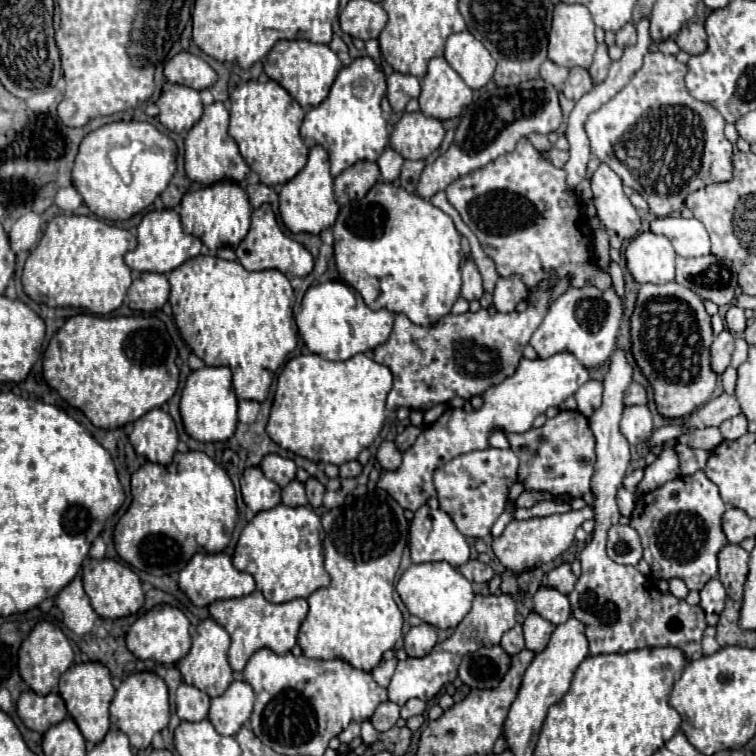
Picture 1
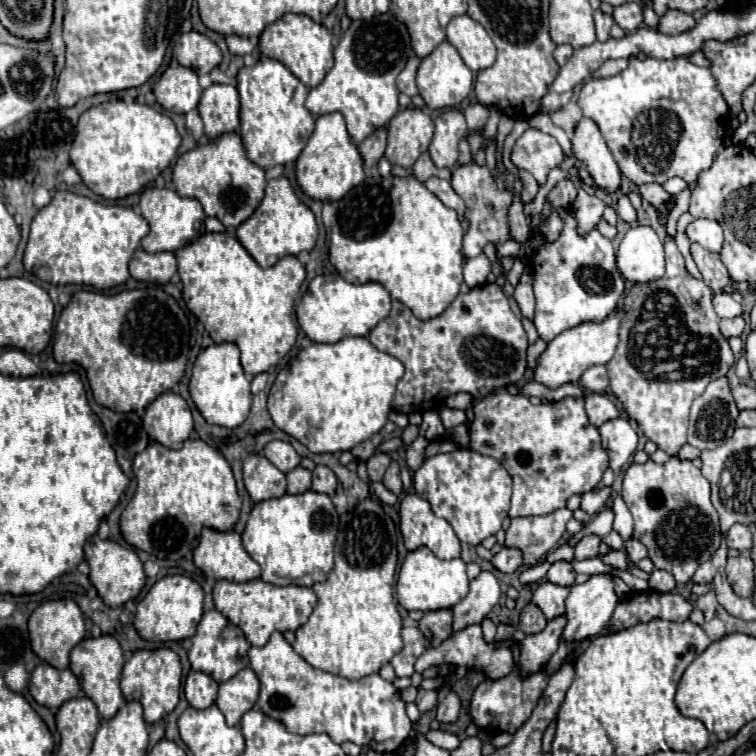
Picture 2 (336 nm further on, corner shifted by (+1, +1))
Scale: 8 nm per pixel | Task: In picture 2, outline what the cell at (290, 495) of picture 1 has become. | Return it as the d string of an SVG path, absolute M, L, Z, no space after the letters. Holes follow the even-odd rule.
M304 467L292 469L290 473L286 473L286 479L288 479L288 493L292 493L292 495L304 493L312 485L312 473Z

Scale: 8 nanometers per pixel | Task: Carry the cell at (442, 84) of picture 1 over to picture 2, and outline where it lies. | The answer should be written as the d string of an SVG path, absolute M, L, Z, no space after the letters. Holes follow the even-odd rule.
M440 43L426 59L422 59L420 67L418 67L418 75L416 75L416 85L418 91L422 95L422 99L426 101L426 105L430 109L446 109L446 107L456 107L460 105L468 93L472 91L474 85L474 73L464 65L462 57L458 55L458 51L448 43Z

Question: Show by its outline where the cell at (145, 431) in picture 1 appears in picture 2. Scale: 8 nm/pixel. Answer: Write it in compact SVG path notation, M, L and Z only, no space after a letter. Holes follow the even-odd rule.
M172 391L162 393L146 407L142 427L150 439L168 449L180 449L194 429L188 403Z

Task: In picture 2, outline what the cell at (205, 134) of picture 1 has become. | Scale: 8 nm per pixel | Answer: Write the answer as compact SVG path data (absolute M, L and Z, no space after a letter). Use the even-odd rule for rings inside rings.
M210 85L198 103L198 113L204 121L204 135L214 141L224 133L240 129L240 97L232 85Z

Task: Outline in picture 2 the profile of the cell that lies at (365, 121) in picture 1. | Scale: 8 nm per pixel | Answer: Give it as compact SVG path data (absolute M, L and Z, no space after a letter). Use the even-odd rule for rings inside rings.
M380 15L372 21L352 21L334 49L334 67L324 81L310 89L306 97L306 109L314 115L342 113L348 133L354 145L360 145L372 129L386 127L398 113L398 89L396 77L404 69L410 55L410 39L406 27L394 15Z

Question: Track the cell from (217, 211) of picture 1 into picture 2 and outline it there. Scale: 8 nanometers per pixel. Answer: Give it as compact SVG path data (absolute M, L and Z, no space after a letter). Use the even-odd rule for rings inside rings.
M226 133L214 143L196 145L184 153L174 167L174 187L180 197L196 197L206 217L216 217L228 231L242 225L264 199L266 179L264 169L246 159L240 135Z

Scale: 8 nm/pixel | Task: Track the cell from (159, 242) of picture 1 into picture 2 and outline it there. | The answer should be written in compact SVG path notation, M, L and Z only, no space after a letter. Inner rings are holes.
M148 187L142 193L140 211L142 211L142 217L150 225L150 233L142 239L142 245L140 245L148 253L182 249L184 245L188 245L188 241L194 241L196 237L200 237L202 227L204 227L204 219L206 219L202 205L196 199L180 197L172 189L156 189L156 187Z

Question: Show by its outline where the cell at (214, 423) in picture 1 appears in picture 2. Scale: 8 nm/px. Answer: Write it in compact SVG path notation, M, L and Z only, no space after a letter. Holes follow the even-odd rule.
M220 343L210 345L208 349L200 351L190 379L190 397L206 423L220 425L234 429L236 425L242 425L248 417L252 395L250 395L250 379L246 377L242 365L240 365L240 351L232 343Z

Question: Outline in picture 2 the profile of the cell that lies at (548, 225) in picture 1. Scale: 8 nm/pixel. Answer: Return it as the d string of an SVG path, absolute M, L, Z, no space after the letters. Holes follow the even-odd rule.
M476 161L468 165L458 165L452 173L452 187L454 191L464 199L466 203L466 217L470 221L468 233L464 235L464 245L462 253L464 257L476 257L482 253L482 249L488 243L504 243L510 239L510 223L508 223L508 209L514 201L514 183L516 179L522 181L522 191L520 191L520 201L528 203L536 197L538 193L538 181L524 169L518 169L518 175L514 175L510 169L498 171L492 175L492 171L486 165L478 165Z

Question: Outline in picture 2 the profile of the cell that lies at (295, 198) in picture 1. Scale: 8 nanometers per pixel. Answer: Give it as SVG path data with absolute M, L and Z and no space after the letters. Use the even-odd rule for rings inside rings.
M328 113L316 119L316 129L296 161L296 181L304 195L316 201L340 201L352 185L364 181L364 165L358 147L352 145L340 113Z

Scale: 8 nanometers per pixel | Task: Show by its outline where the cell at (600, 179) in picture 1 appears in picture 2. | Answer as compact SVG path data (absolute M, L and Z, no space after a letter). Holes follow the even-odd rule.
M580 119L578 121L576 131L572 135L572 149L574 149L576 159L580 161L580 167L584 167L590 173L596 187L600 187L606 193L616 193L620 189L620 181L622 181L620 179L620 169L618 169L610 149L606 147L606 143L602 139L602 133L600 133L600 129L594 121L590 121L590 119Z

